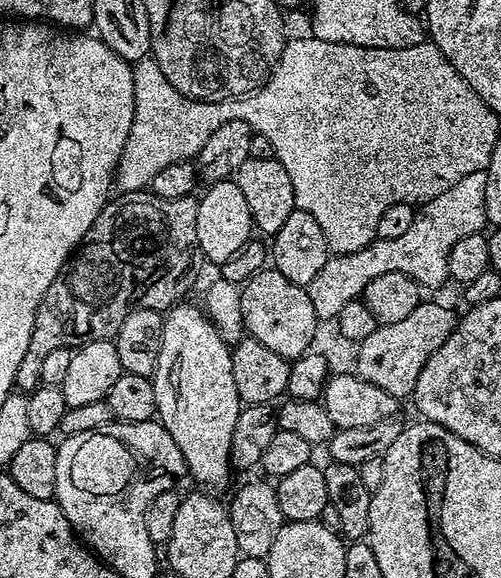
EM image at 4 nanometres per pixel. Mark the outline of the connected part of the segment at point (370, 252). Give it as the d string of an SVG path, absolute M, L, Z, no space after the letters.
M467 181L455 182L449 190L437 194L416 211L413 226L409 226L405 234L388 240L376 238L369 246L344 256L328 255L325 266L321 266L321 271L314 276L313 282L305 285L316 317L319 320L336 319L339 312L349 302L359 300L365 286L369 286L373 278L381 278L381 274L405 274L424 289L439 288L448 282L450 251L463 238L459 232L459 217L466 199Z

